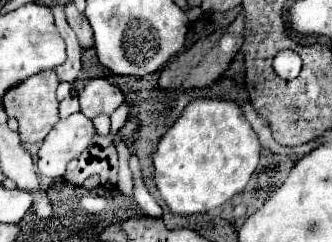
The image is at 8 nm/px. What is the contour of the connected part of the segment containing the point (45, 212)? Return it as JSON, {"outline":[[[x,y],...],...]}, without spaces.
{"outline":[[[42,194],[42,198],[36,198],[36,202],[34,202],[34,206],[32,206],[32,212],[38,214],[40,218],[50,216],[52,210],[50,210],[50,200],[48,200],[46,194]]]}

